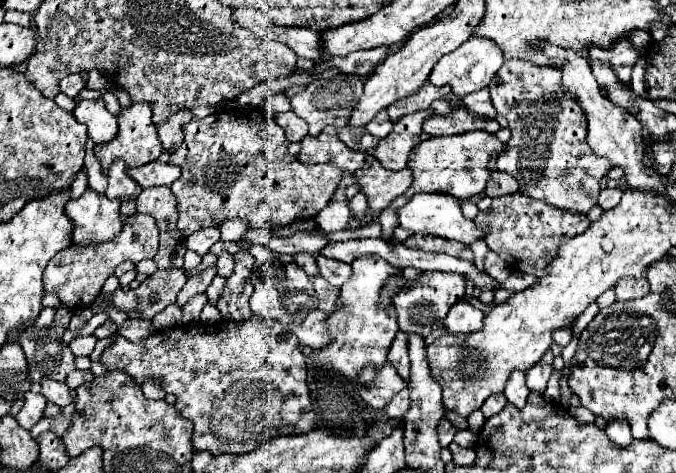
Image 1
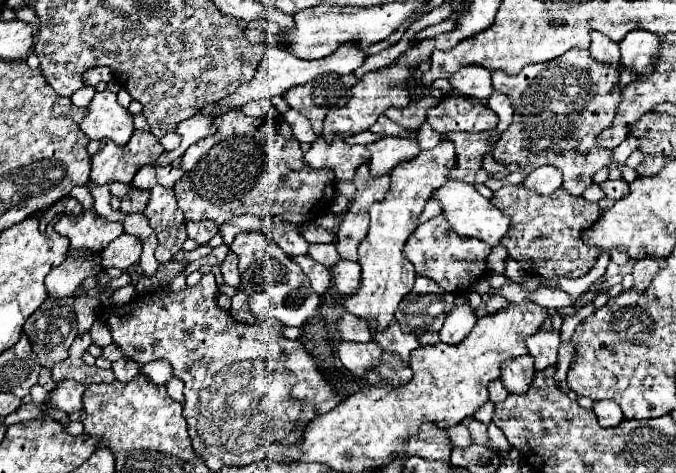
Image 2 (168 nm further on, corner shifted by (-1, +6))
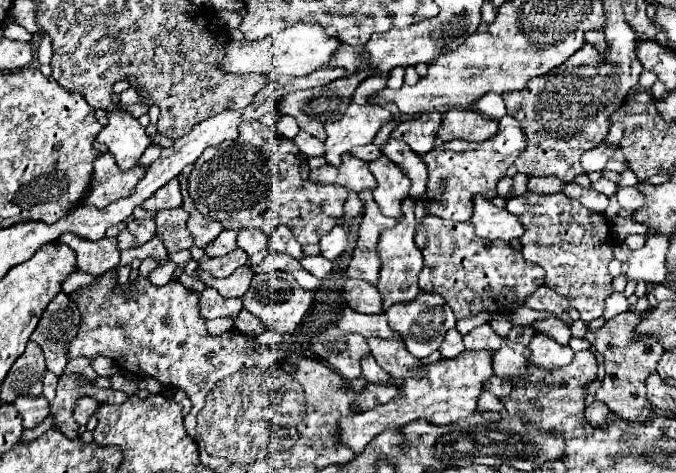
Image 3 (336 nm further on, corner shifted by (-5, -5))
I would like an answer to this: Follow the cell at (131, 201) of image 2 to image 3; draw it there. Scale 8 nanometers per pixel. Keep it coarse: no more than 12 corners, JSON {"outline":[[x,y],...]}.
{"outline":[[134,219],[128,231],[134,235],[134,245],[140,247],[154,239],[154,219]]}

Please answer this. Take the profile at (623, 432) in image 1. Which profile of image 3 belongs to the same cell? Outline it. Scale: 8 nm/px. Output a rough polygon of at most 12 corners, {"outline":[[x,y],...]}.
{"outline":[[594,401],[584,409],[586,421],[594,427],[604,425],[608,409]]}

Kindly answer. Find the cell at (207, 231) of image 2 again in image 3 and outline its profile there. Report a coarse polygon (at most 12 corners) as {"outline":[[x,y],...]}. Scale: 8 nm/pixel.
{"outline":[[178,175],[188,229],[196,247],[206,247],[220,235],[222,223],[206,219],[188,193],[188,175]]}

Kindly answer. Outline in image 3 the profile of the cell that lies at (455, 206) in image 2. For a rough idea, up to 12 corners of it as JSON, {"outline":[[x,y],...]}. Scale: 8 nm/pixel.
{"outline":[[474,197],[472,223],[482,239],[512,241],[524,227],[490,199]]}

